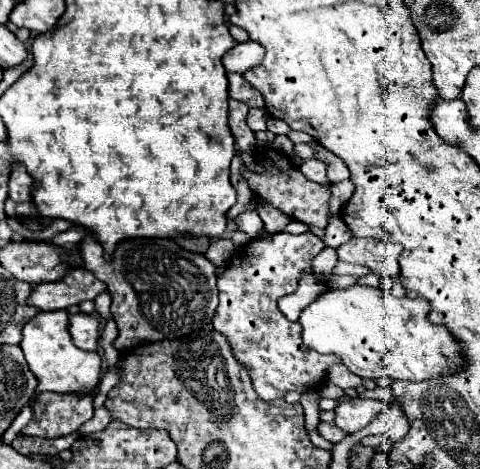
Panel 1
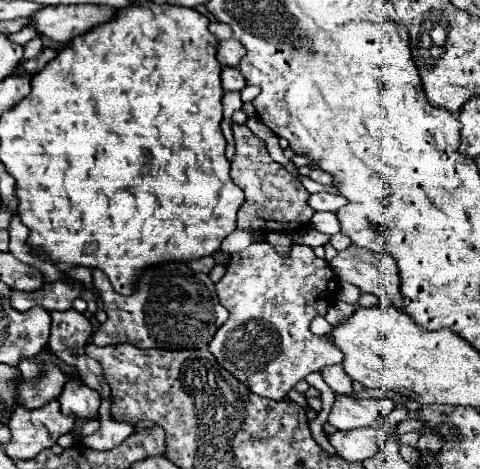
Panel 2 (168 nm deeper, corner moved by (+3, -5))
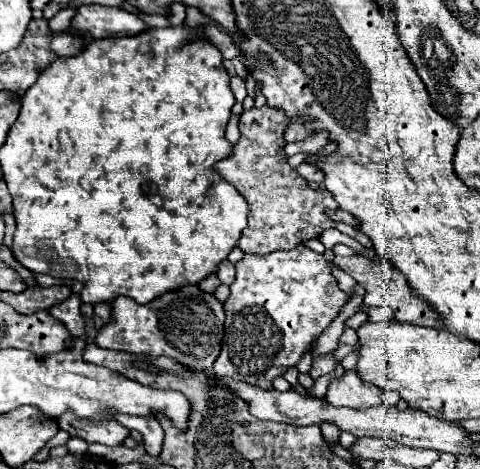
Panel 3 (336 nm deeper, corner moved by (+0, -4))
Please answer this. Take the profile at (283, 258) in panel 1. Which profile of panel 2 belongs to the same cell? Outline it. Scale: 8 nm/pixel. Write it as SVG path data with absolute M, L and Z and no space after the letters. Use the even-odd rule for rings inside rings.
M252 243L246 249L234 253L226 267L226 275L216 283L220 303L228 309L228 321L218 329L208 351L216 357L220 367L232 373L238 381L248 385L248 389L260 397L282 401L294 385L312 371L320 371L326 365L342 363L342 351L332 343L332 339L318 337L310 331L310 321L318 315L326 315L336 295L336 277L332 267L318 259L312 247L294 245L290 257L280 257L268 243Z

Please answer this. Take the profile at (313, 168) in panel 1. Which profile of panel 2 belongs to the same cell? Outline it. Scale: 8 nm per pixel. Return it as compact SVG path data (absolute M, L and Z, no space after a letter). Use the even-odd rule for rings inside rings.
M318 193L318 195L310 195L308 199L310 207L314 211L332 211L336 213L340 207L346 205L346 199L342 195L328 195L328 193Z

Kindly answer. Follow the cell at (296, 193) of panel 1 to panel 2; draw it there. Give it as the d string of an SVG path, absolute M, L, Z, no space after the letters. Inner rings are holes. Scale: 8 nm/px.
M232 125L236 139L236 153L230 161L230 179L246 193L246 201L238 211L238 229L240 231L260 231L262 237L256 241L264 241L268 233L294 233L306 225L314 215L314 209L308 205L310 193L302 187L300 179L288 173L280 163L276 163L268 151L266 143L256 137L246 125Z

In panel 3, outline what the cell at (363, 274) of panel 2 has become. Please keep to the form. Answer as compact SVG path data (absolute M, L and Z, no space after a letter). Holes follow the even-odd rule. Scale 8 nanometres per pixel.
M355 254L355 256L335 256L333 260L341 270L345 270L349 276L355 278L355 282L359 286L365 288L365 300L363 306L371 308L371 306L389 306L395 312L395 320L399 322L409 322L409 324L417 324L417 326L441 326L439 316L421 302L421 298L415 298L415 294L411 292L407 280L403 278L403 274L391 266L389 262L383 260L369 260L363 254Z

